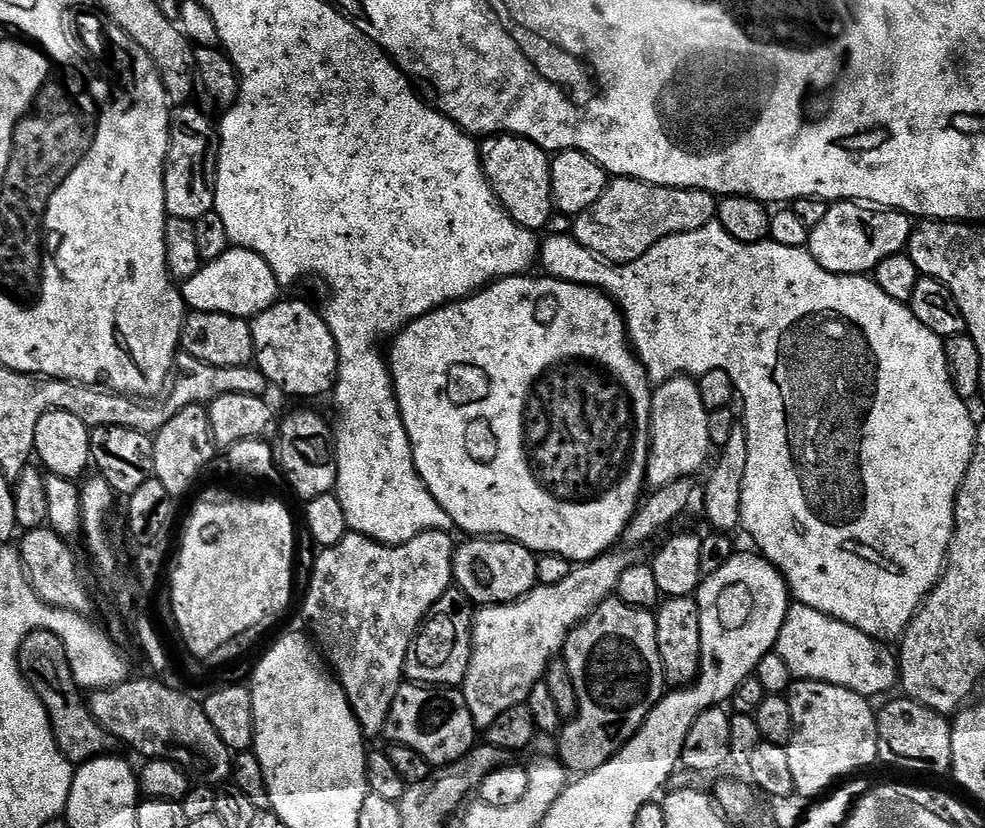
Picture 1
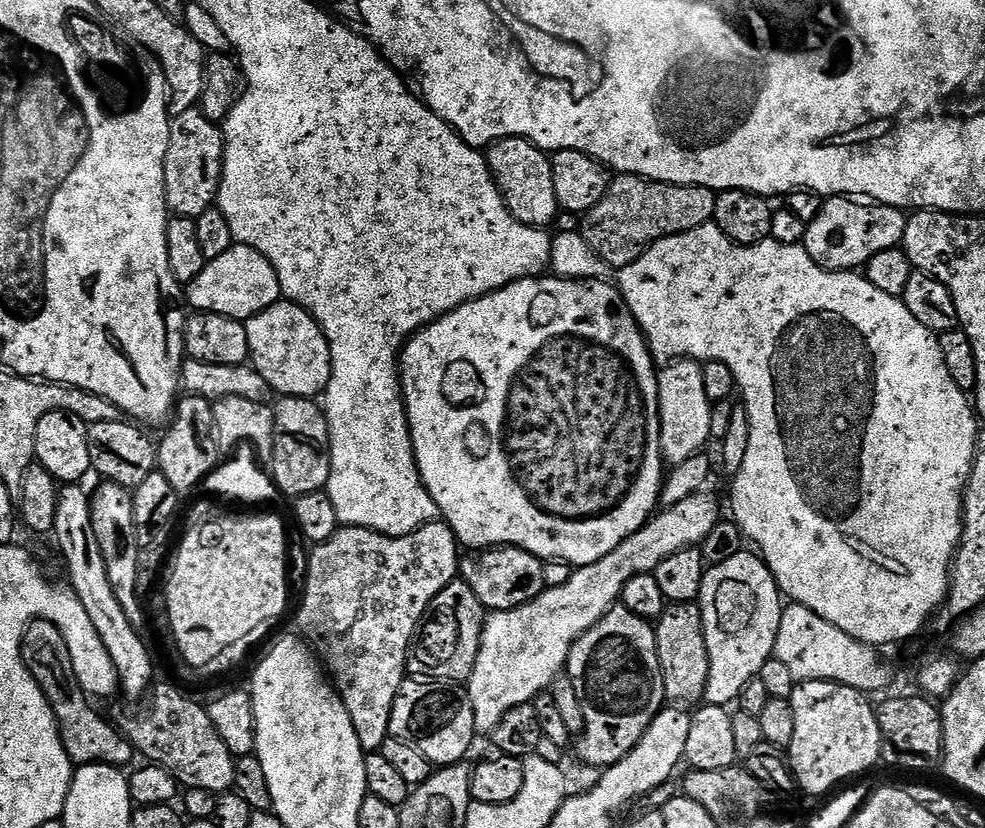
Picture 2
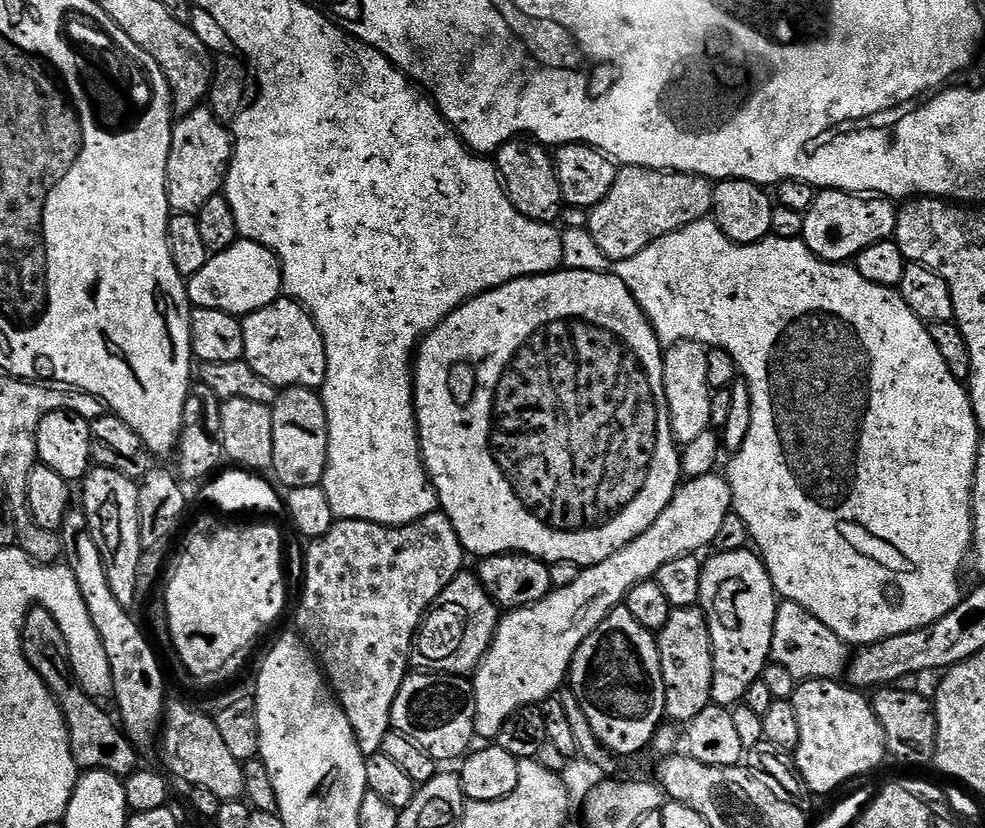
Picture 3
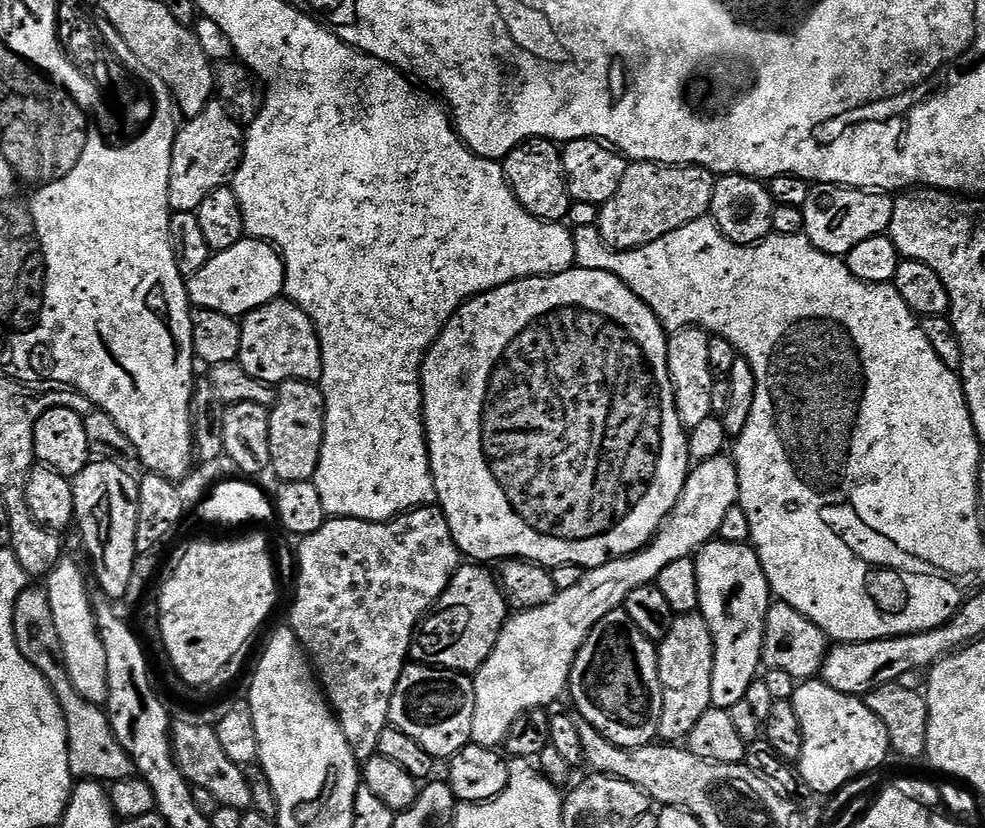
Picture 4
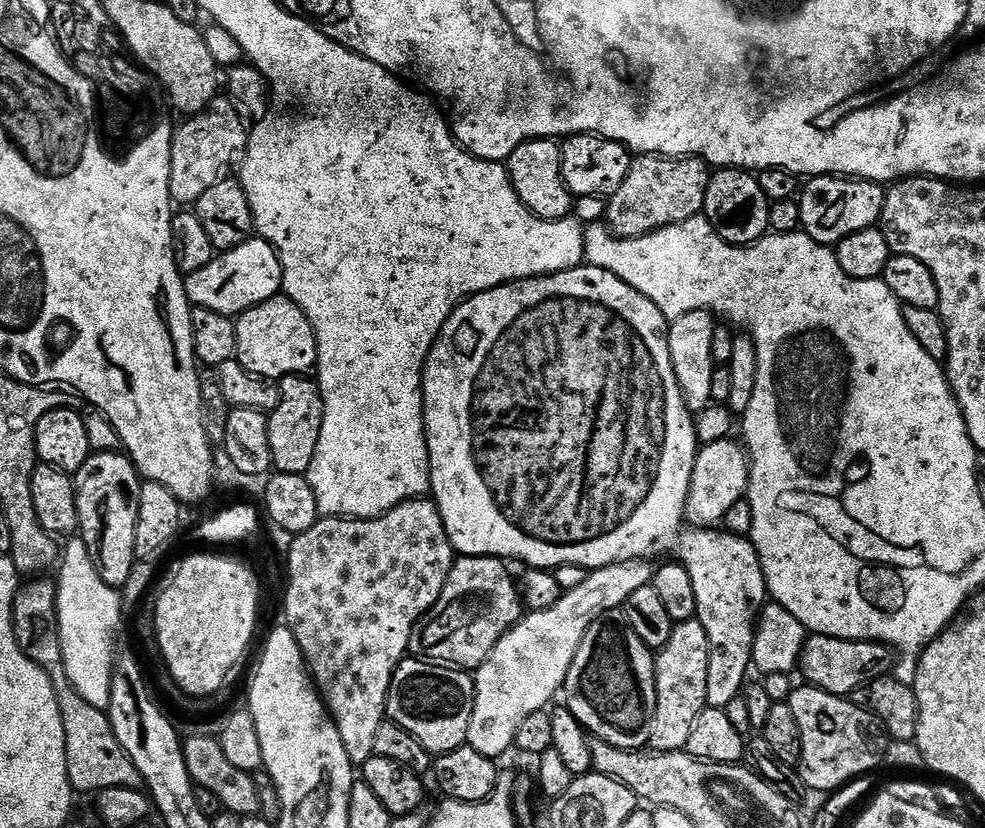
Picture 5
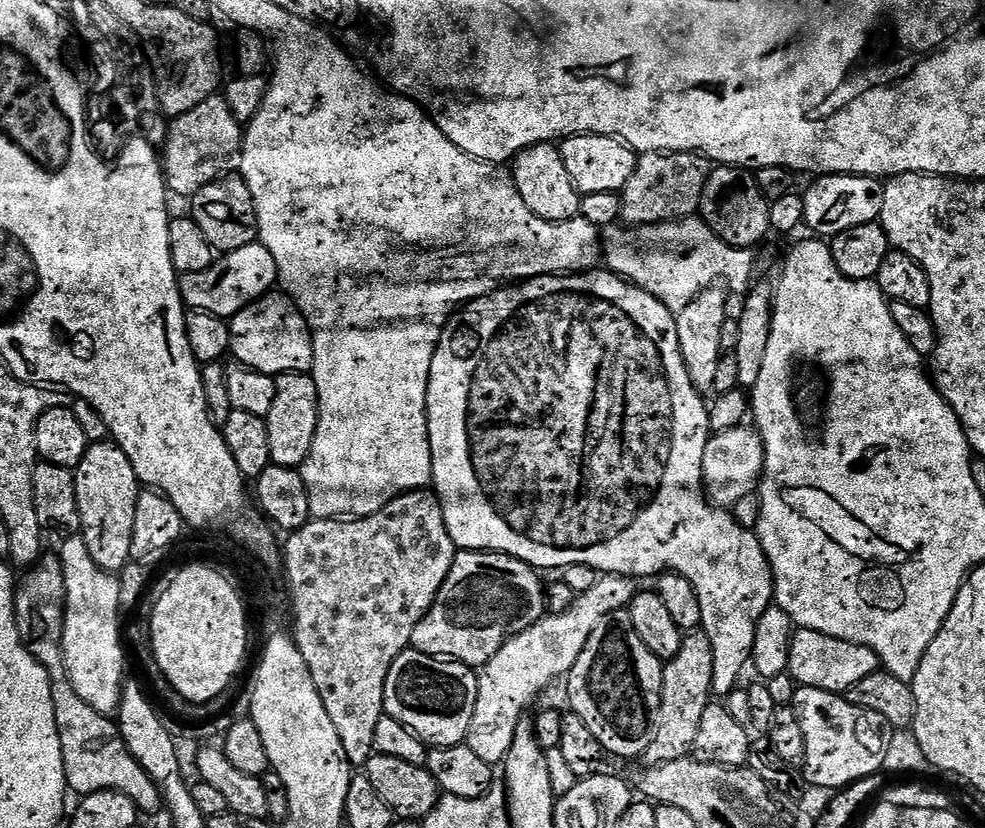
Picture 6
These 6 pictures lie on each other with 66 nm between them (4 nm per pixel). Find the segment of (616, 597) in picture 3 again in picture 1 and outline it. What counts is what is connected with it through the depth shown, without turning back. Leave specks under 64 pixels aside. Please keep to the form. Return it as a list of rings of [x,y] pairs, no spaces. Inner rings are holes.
[[[609,550],[594,561],[581,563],[573,567],[568,577],[557,585],[540,584],[530,594],[526,594],[515,604],[503,606],[484,606],[475,613],[472,634],[472,657],[468,673],[462,685],[466,706],[474,718],[477,729],[483,730],[510,706],[527,701],[530,690],[544,679],[548,665],[563,653],[568,634],[581,623],[583,617],[589,616],[603,600],[609,599],[618,586],[618,578],[634,563],[634,556],[628,550]]]

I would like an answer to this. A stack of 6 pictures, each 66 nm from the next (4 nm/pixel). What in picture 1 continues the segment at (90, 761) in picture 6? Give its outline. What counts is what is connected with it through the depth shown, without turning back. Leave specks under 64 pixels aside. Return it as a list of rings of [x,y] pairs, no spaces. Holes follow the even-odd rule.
[[[46,630],[30,633],[20,647],[20,672],[34,690],[34,694],[38,694],[42,706],[46,706],[54,738],[62,754],[73,766],[87,764],[89,760],[96,760],[109,751],[108,732],[98,726],[94,714],[88,709],[85,693],[76,684],[71,672],[70,660],[62,639]]]

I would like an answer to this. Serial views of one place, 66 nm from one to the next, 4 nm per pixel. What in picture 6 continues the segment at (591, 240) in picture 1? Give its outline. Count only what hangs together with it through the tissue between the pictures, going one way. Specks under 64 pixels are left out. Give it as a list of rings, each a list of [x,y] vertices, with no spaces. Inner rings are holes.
[[[646,152],[636,161],[634,174],[626,182],[620,197],[620,220],[632,226],[663,224],[699,213],[702,190],[710,178],[714,164],[698,152]]]

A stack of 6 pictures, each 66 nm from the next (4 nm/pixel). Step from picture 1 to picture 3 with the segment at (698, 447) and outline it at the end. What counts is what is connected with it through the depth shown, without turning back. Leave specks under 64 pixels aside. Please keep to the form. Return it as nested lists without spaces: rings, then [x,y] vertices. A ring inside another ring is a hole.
[[[694,340],[671,345],[664,353],[664,389],[670,414],[670,426],[677,445],[694,442],[694,438],[712,428],[710,402],[714,389],[706,382],[708,348]]]

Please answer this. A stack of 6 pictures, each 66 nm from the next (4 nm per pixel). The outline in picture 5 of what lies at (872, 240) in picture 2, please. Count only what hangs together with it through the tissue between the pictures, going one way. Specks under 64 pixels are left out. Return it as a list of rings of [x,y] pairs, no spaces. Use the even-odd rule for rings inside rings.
[[[814,176],[803,185],[798,196],[800,227],[814,242],[835,246],[850,234],[879,225],[884,209],[883,183],[838,176]]]

